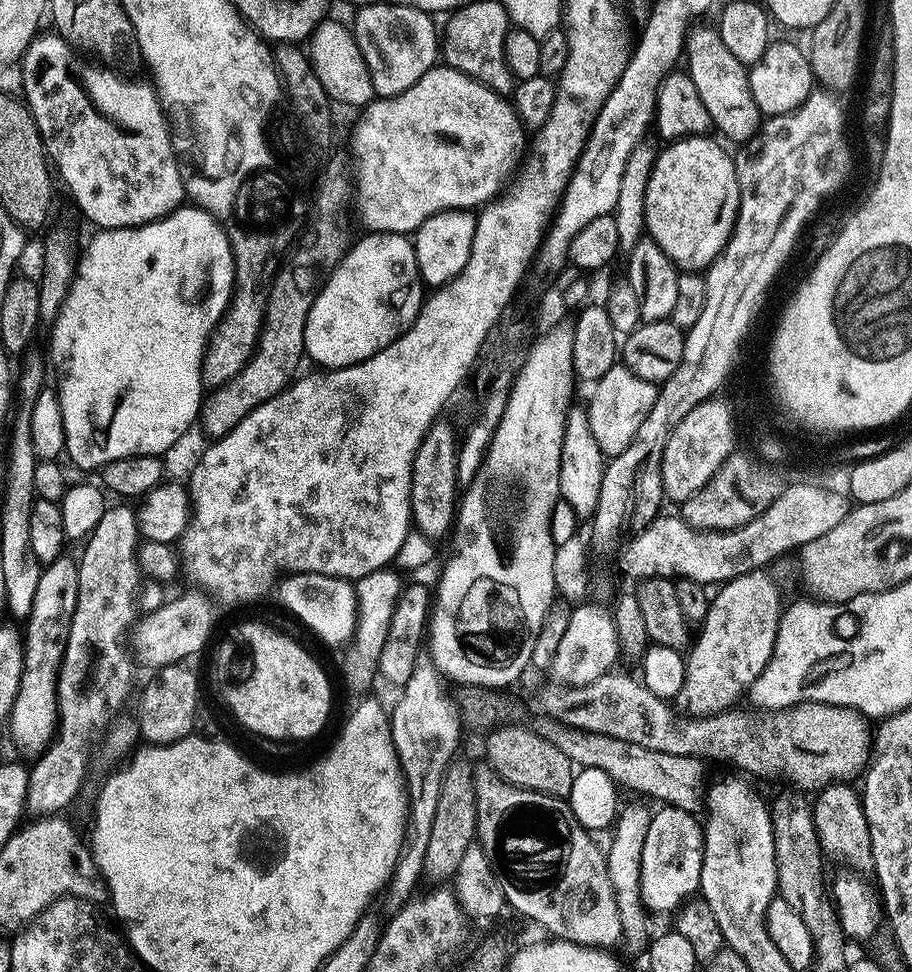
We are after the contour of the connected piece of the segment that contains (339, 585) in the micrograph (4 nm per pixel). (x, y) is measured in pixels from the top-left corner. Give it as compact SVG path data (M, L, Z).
M300 572L289 575L279 585L279 588L281 602L322 643L329 644L332 648L338 647L339 644L344 646L349 643L352 633L356 630L356 623L352 621L352 607L356 605L356 590L349 581L340 580L336 576L318 574L317 572Z

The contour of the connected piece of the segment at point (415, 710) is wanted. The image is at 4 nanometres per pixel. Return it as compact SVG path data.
M421 658L414 666L414 674L410 674L410 682L402 685L401 692L404 693L390 708L392 741L400 759L413 817L431 818L434 814L444 771L453 763L456 747L460 744L460 718L452 710L443 683L445 681L431 659Z

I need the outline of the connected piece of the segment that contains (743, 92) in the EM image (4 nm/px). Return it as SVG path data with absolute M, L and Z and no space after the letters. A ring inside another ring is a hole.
M704 28L701 32L693 31L686 40L686 71L692 77L694 86L698 86L698 95L706 105L706 110L710 110L715 131L720 131L719 135L725 141L733 140L740 144L743 140L748 140L760 128L762 113L757 106L754 94L750 90L748 81L749 69L730 50L726 50L720 43L719 31ZM700 44L712 44L709 48L700 48ZM728 139L728 140L727 140Z

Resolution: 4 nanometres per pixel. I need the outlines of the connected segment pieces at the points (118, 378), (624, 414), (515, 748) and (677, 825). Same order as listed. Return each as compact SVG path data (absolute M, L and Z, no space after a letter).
M181 206L175 212L164 217L162 220L153 220L151 224L142 224L138 228L110 228L103 234L96 234L92 241L88 244L88 253L84 257L79 257L78 263L75 265L75 275L72 277L72 284L69 286L69 292L65 296L65 300L60 306L60 312L57 314L55 323L51 325L52 330L52 360L50 356L50 364L56 367L56 372L60 375L60 381L54 384L57 392L60 393L60 405L62 406L62 422L66 426L66 456L69 456L74 463L80 468L93 468L99 470L112 460L118 458L126 458L127 456L160 456L174 445L174 442L186 434L189 429L197 423L200 415L200 406L202 403L202 385L200 382L200 367L202 366L202 358L204 357L204 347L208 345L208 335L216 328L217 322L224 317L224 311L228 308L228 302L232 299L232 283L234 282L234 262L232 261L232 244L228 241L228 233L222 227L221 221L210 213L204 212L195 206Z
M617 366L606 370L606 374L601 380L596 381L597 389L593 397L586 400L586 411L590 422L590 434L594 436L594 442L603 450L605 457L611 458L622 454L630 442L634 442L634 434L638 434L638 426L642 426L642 421L646 419L646 414L656 401L657 385L646 382L642 378L635 376L632 371L623 366Z
M496 726L485 742L484 748L488 751L487 760L490 766L504 780L518 785L520 788L529 788L549 798L566 798L572 789L572 777L574 765L570 757L567 757L558 746L540 737L535 730L526 728L500 728Z
M657 811L646 830L640 870L645 881L653 880L654 883L664 887L660 908L664 912L671 913L677 905L687 901L700 887L700 871L704 861L704 834L701 821L699 819L696 821L697 817L693 813L666 811L670 812Z

